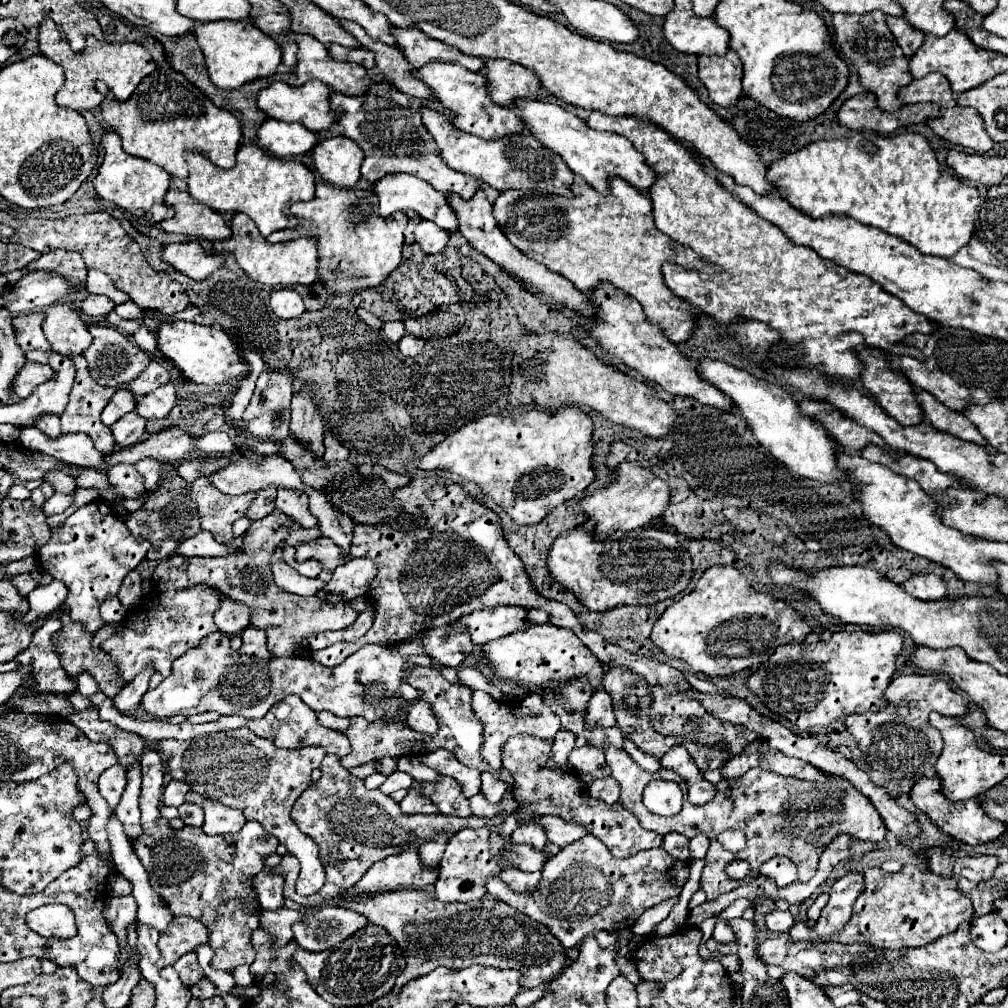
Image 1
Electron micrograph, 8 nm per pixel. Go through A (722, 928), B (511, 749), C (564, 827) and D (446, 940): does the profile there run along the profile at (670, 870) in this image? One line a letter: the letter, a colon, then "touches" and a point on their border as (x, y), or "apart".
A: apart
B: touches (618, 857)
C: touches (575, 840)
D: touches (531, 919)

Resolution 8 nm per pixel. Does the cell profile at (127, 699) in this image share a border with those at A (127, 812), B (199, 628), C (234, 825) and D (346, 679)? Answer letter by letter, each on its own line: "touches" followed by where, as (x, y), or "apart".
A: apart
B: touches (139, 673)
C: apart
D: touches (140, 699)

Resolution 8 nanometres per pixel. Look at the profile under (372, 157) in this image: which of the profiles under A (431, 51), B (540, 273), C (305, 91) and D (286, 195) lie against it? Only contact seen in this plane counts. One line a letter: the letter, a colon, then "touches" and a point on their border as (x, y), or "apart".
A: apart
B: touches (462, 197)
C: touches (331, 107)
D: apart

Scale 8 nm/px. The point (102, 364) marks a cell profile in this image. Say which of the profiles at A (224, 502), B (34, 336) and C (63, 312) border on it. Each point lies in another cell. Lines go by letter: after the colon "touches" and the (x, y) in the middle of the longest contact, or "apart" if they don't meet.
A: apart
B: apart
C: touches (91, 337)

